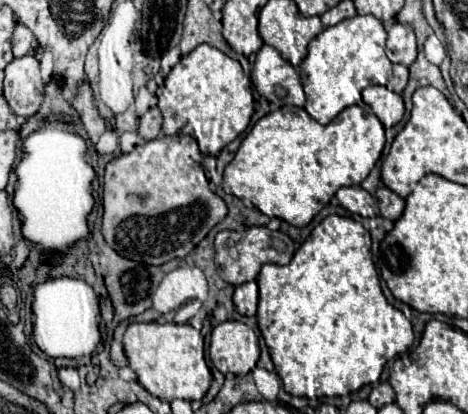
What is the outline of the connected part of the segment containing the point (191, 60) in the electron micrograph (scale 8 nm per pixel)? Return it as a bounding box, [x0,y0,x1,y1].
[158,44,254,156]

